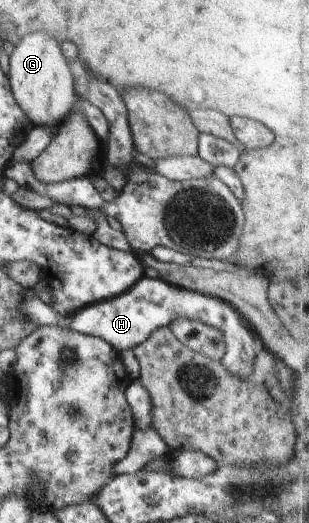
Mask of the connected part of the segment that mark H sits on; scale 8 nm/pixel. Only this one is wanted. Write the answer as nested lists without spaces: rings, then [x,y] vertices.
[[[143,275],[131,288],[116,297],[94,305],[86,305],[78,313],[72,313],[66,317],[62,317],[58,311],[54,311],[53,307],[42,302],[33,290],[23,288],[22,297],[24,297],[22,313],[26,313],[26,317],[37,328],[44,326],[68,327],[78,333],[101,337],[117,352],[133,350],[144,343],[156,329],[170,327],[178,319],[202,321],[202,323],[222,331],[226,347],[224,357],[220,361],[228,373],[233,377],[240,377],[240,379],[248,379],[248,375],[252,373],[255,354],[266,348],[260,336],[254,334],[252,328],[246,325],[246,319],[238,313],[238,310],[230,307],[222,299],[186,291],[184,288],[175,288],[160,278],[147,278]]]

